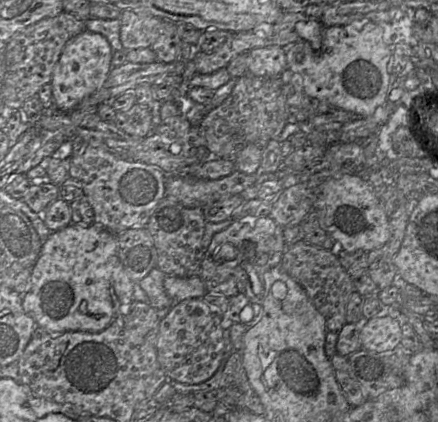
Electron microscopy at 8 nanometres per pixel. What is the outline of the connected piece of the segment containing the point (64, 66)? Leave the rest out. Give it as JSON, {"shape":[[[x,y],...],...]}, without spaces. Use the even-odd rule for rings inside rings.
{"shape":[[[83,30],[73,37],[64,47],[53,70],[50,84],[54,108],[61,112],[70,112],[87,96],[99,90],[112,70],[113,53],[109,41],[100,33]]]}

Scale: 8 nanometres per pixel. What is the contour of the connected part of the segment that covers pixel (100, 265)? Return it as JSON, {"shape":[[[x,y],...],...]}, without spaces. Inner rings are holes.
{"shape":[[[70,224],[53,231],[43,242],[40,255],[31,275],[31,288],[22,295],[24,311],[36,324],[52,334],[68,331],[100,332],[120,314],[123,307],[134,302],[134,285],[127,275],[117,252],[116,235],[105,227]]]}

